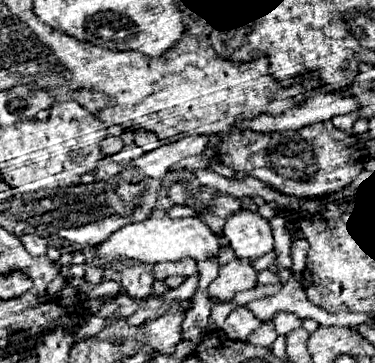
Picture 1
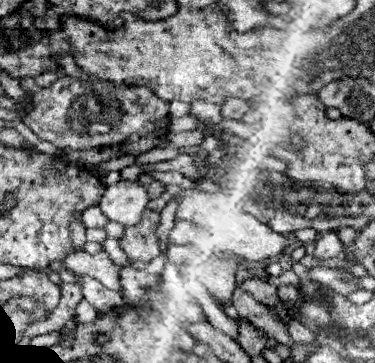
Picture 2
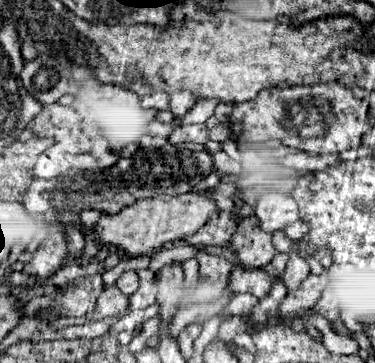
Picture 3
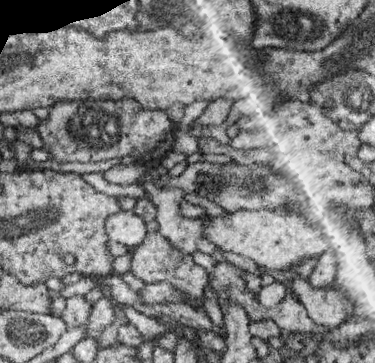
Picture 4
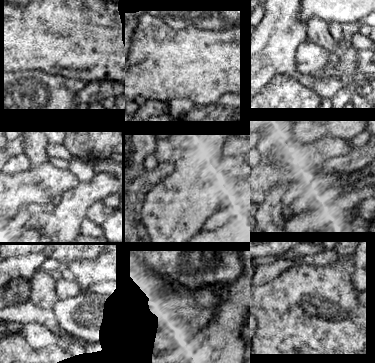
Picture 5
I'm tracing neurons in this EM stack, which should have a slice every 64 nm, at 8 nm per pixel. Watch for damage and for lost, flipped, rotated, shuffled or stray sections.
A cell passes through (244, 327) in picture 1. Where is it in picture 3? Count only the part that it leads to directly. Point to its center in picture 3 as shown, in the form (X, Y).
(258, 283)

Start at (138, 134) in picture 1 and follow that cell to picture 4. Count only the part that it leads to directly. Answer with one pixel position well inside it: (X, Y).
(216, 111)

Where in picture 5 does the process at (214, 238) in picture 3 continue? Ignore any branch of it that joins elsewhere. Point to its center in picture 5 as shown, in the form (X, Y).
(64, 227)

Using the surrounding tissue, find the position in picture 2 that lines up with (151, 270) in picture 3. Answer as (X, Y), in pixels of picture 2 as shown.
(242, 283)

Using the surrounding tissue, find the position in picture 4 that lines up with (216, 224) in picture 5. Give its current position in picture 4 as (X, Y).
(290, 207)

